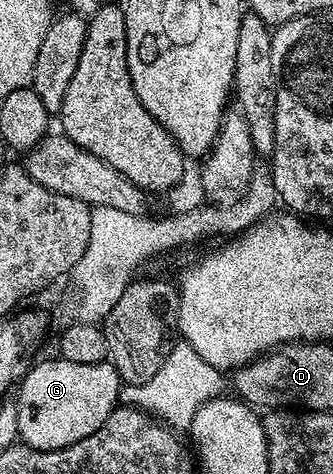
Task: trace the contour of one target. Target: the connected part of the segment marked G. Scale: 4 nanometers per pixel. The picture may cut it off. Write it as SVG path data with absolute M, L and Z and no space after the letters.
M53 357L35 366L33 363L23 373L17 387L18 436L25 445L37 450L68 448L68 444L76 444L76 440L92 436L92 432L96 432L119 405L124 385L117 368L109 361L72 364L72 360Z

